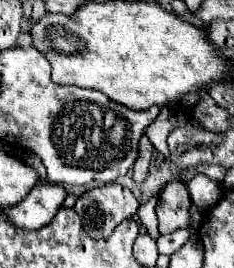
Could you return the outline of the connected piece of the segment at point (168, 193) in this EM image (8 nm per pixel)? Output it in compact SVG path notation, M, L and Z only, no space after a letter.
M170 182L164 186L156 206L160 234L170 234L190 224L190 196L184 182Z

